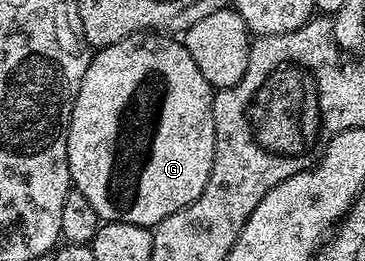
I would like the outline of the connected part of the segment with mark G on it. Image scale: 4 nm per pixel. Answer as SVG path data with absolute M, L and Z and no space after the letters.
M141 32L91 55L68 125L72 185L98 212L101 223L121 222L155 228L166 216L185 210L206 188L214 164L214 88L202 76L183 41L164 32Z

